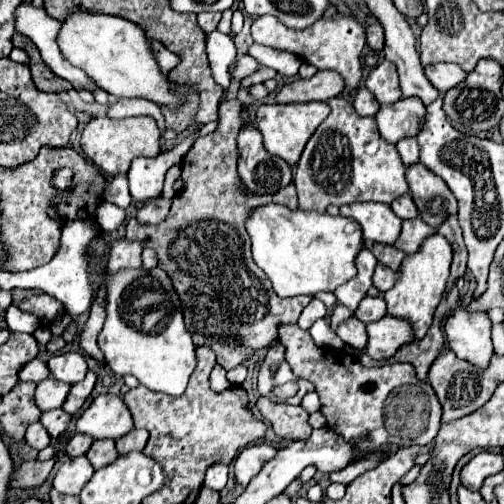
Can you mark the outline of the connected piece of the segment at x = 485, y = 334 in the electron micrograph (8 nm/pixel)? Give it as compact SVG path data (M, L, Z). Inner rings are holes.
M457 306L445 320L445 338L449 348L473 366L485 370L493 356L491 320L485 312L467 312Z

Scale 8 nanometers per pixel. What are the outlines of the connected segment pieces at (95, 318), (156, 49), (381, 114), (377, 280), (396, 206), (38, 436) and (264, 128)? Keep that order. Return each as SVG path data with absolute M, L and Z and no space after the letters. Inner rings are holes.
M99 286L97 296L95 296L93 306L91 306L91 316L89 316L85 328L81 330L81 336L79 336L81 338L81 348L99 362L103 362L103 354L99 352L97 336L103 330L103 322L105 322L105 294L107 294L105 286Z
M149 40L149 46L151 46L153 56L155 56L157 64L159 64L159 70L161 70L163 74L167 74L173 66L177 66L177 56L175 56L175 53L169 52L161 42Z
M401 98L399 102L381 106L375 116L383 140L397 144L403 138L417 136L425 120L425 106L421 98Z
M377 264L377 270L375 270L375 274L373 274L373 284L375 284L379 290L387 292L387 290L393 288L395 282L399 280L397 274L399 274L399 270L393 272L391 268L387 268L387 266L383 266L383 264Z
M405 194L405 196L397 198L397 200L391 204L391 208L393 208L393 212L395 212L399 218L403 218L403 220L405 220L405 218L417 218L417 216L419 216L417 206L415 206L411 194Z
M35 422L35 424L29 424L29 430L25 434L25 442L35 450L43 450L51 444L51 436L43 430L43 426L39 422Z
M307 102L307 104L263 104L257 110L255 126L263 134L263 146L269 154L283 158L289 166L297 164L309 134L317 130L317 126L327 118L329 106L327 102Z

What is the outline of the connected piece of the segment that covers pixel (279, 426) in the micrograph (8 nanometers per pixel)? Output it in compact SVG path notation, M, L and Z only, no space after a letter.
M259 398L257 408L263 414L263 418L273 426L275 434L283 440L305 440L313 432L307 418L309 414L301 406L291 404L277 404L269 398Z

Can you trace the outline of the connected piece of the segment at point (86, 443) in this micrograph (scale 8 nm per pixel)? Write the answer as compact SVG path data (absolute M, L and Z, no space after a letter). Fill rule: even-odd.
M75 434L71 440L69 440L69 444L67 444L67 454L69 456L83 456L83 454L87 454L87 450L91 448L91 444L93 444L93 438L91 436L85 436L85 434Z

